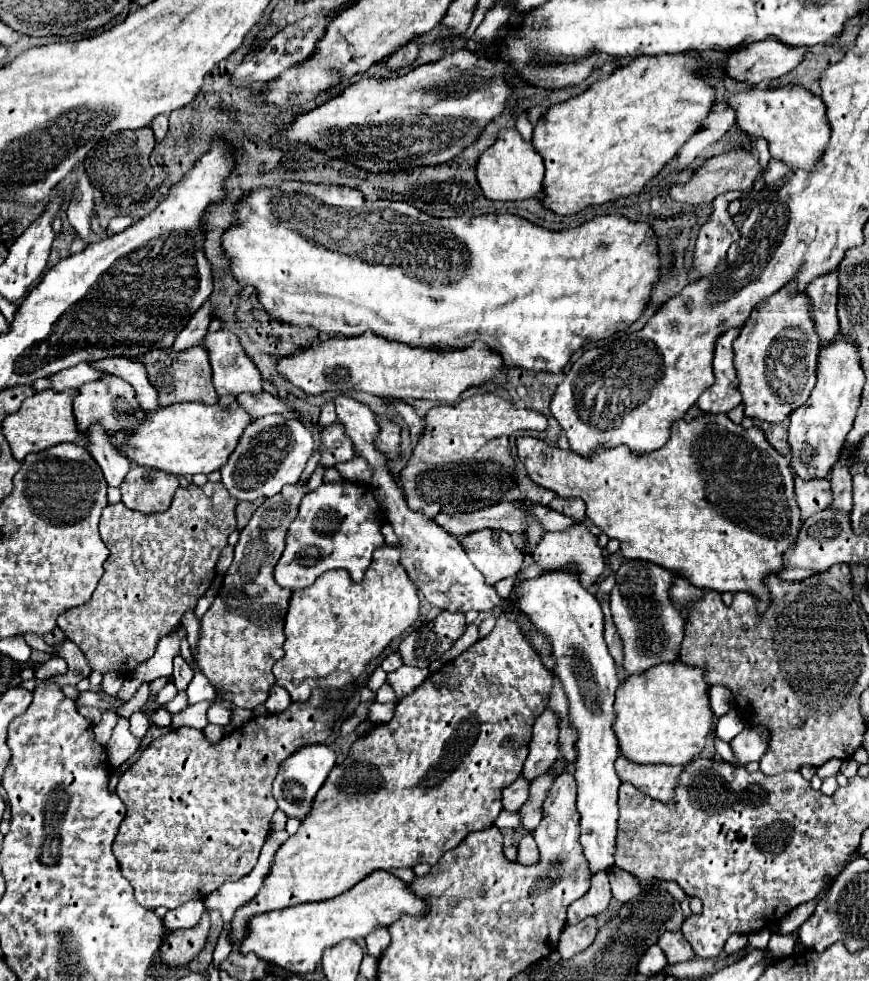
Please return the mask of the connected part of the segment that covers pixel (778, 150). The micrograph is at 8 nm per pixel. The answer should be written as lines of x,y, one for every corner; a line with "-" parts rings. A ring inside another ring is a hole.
753,86
747,92
731,94
725,104
735,110
735,124
741,132
755,138
765,138
769,144
769,152
773,158
785,160
793,170
805,168
813,170
817,160
821,158
825,146
829,144
829,120
825,116
825,104
821,96
809,92
803,86

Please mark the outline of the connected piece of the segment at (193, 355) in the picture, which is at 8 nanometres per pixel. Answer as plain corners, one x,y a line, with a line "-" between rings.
171,348
167,350
151,350
139,356
141,364
145,364
149,372
149,382
153,382
153,388
157,388
159,394
159,408
165,408
169,404
177,402
205,402
205,404
215,404
217,402
217,392
213,388
213,378
211,378
211,366
207,352
197,348
199,352
193,352
193,348
187,348
183,352
175,352

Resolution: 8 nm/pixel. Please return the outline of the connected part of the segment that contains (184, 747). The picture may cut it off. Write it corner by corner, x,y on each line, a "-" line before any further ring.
385,652
369,664
369,672
353,684
347,692
329,696
325,692
313,692
305,702
293,702
285,712
251,718
241,728
233,730
219,744
207,742
201,730
179,728
153,740
139,756
139,760
121,774
117,796
127,806
127,816
121,822
119,834
113,842
113,854
119,860
123,876
135,890
135,900
155,910
159,906
177,908
189,900
203,900
207,894
217,890
229,880
247,876
257,864
261,846
271,830
271,816
277,804
271,794
277,768
285,756
297,752
305,744
323,744
335,726
335,720
343,716
347,702
357,694
357,688
381,666

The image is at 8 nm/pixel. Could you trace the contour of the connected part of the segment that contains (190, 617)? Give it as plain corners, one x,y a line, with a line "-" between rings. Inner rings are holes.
189,610
185,614
185,618
181,618
181,626
187,630
187,640
189,640
189,646
195,648
197,640
199,640
199,618
195,616
195,610

